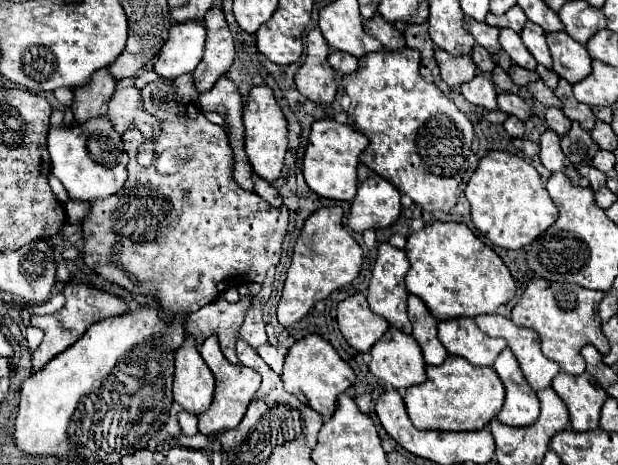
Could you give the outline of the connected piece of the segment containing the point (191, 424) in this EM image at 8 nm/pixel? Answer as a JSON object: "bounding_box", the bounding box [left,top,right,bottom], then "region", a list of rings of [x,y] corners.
{"bounding_box":[179,411,199,435],"region":[[[181,411],[181,413],[179,413],[179,425],[181,425],[181,429],[183,429],[185,435],[195,435],[195,433],[199,433],[197,417],[191,417],[187,411]]]}

